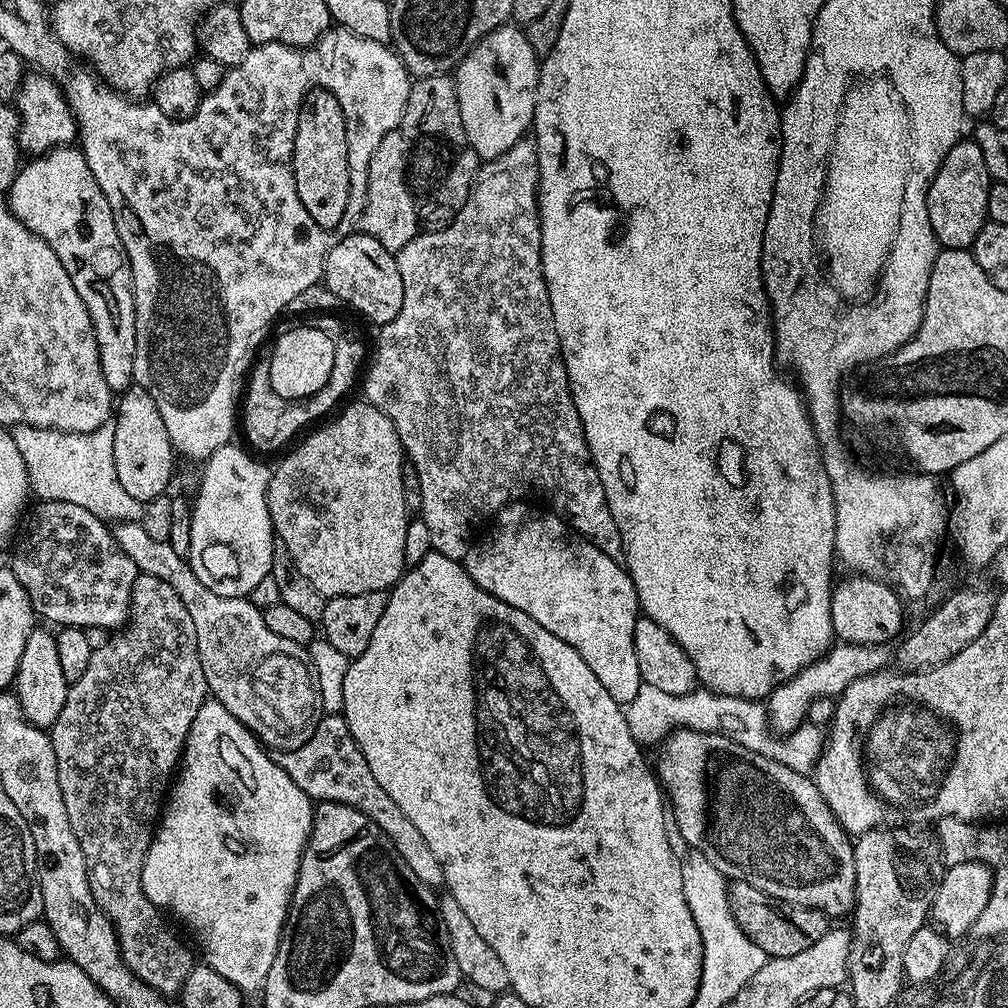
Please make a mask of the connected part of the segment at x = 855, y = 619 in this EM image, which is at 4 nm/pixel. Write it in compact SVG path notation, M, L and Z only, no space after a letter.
M864 575L835 581L830 602L833 637L837 641L845 640L848 644L884 644L887 640L895 641L905 631L901 593L891 583L875 575Z

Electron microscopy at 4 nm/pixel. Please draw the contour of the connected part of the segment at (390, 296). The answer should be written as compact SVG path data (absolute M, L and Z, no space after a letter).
M359 230L338 240L330 250L324 263L322 283L338 296L341 305L349 304L354 311L361 312L368 320L373 320L373 325L389 324L398 314L398 310L402 310L402 274L398 274L398 262L394 253L386 250L386 246L378 242L378 238L370 238Z

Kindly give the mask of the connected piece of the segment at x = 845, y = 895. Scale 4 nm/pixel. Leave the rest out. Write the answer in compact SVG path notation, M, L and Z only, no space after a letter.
M678 728L674 732L668 733L659 745L656 760L654 756L654 771L661 783L666 786L666 800L670 805L671 819L675 820L682 838L688 843L689 848L694 852L700 852L708 859L708 862L729 881L745 880L750 886L762 890L768 896L773 896L779 900L785 900L798 906L807 908L819 908L825 917L832 916L847 917L853 906L856 904L856 871L854 870L854 850L853 841L848 840L842 825L836 821L836 816L832 813L830 805L824 801L821 785L812 781L811 775L796 772L793 766L782 766L782 762L774 762L762 754L754 754L754 750L746 750L746 746L739 744L737 740L726 738L722 734L710 734L709 732L699 732L693 728Z

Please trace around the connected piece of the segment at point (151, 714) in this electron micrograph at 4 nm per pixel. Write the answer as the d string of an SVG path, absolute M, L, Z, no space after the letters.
M140 574L137 575L132 587L132 605L128 607L127 624L115 634L109 635L107 642L102 646L93 648L90 654L90 663L86 665L86 671L82 673L82 678L71 681L66 706L62 706L62 714L58 714L58 718L53 722L50 729L54 758L58 766L58 786L62 786L62 798L66 802L66 814L70 818L74 838L78 838L78 846L82 846L82 854L86 858L90 894L94 894L94 902L98 902L98 906L104 911L112 927L116 929L116 937L124 965L135 976L142 978L142 982L146 982L154 991L169 998L179 997L180 987L186 982L186 978L194 966L194 959L192 960L191 950L172 933L171 926L164 921L166 919L165 913L161 909L155 908L150 902L150 898L146 898L146 894L142 890L142 866L148 853L148 847L152 845L154 821L162 812L162 797L177 771L190 726L208 695L206 674L202 670L202 662L198 658L198 638L194 630L194 622L190 619L186 606L182 606L182 598L178 594L174 594L172 587L166 582L162 582L162 578Z

